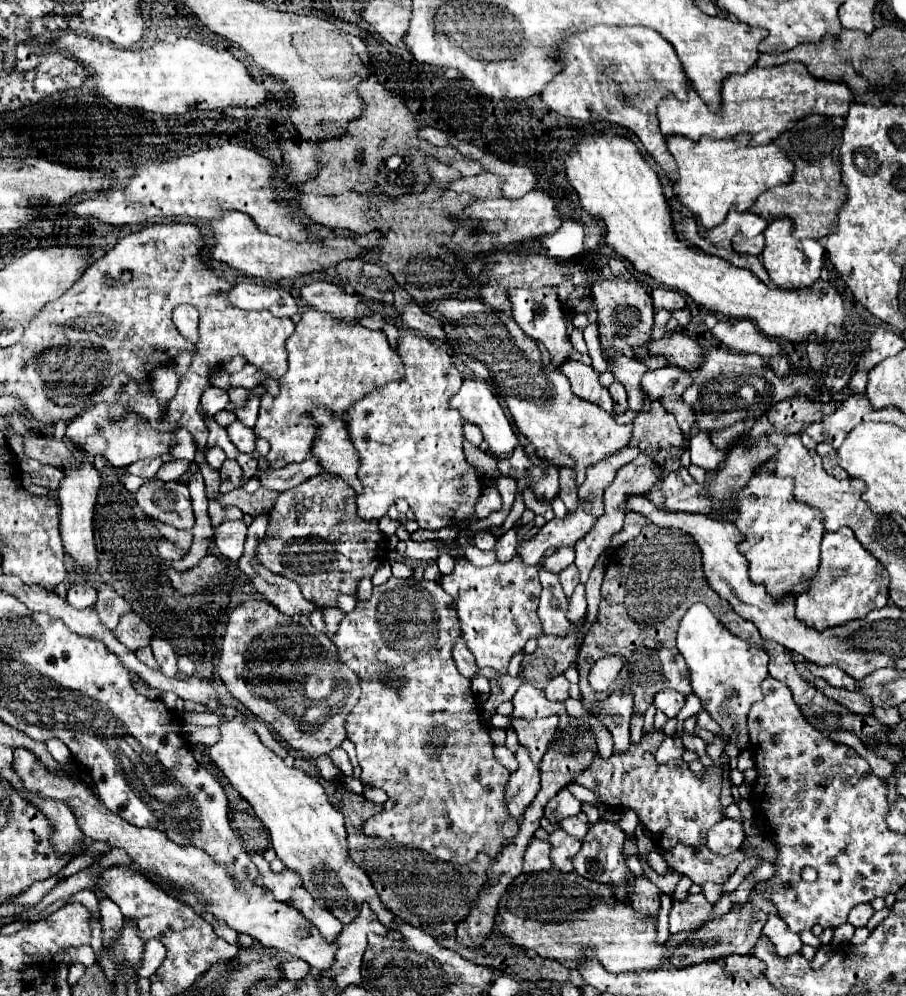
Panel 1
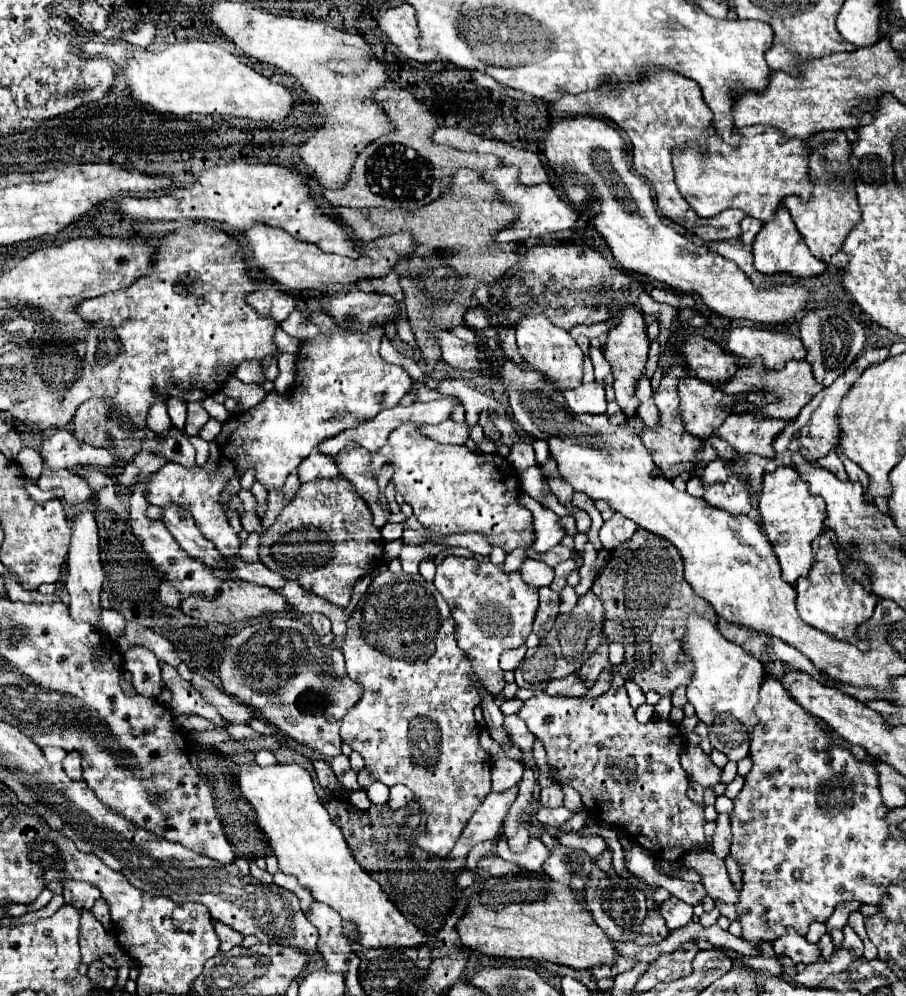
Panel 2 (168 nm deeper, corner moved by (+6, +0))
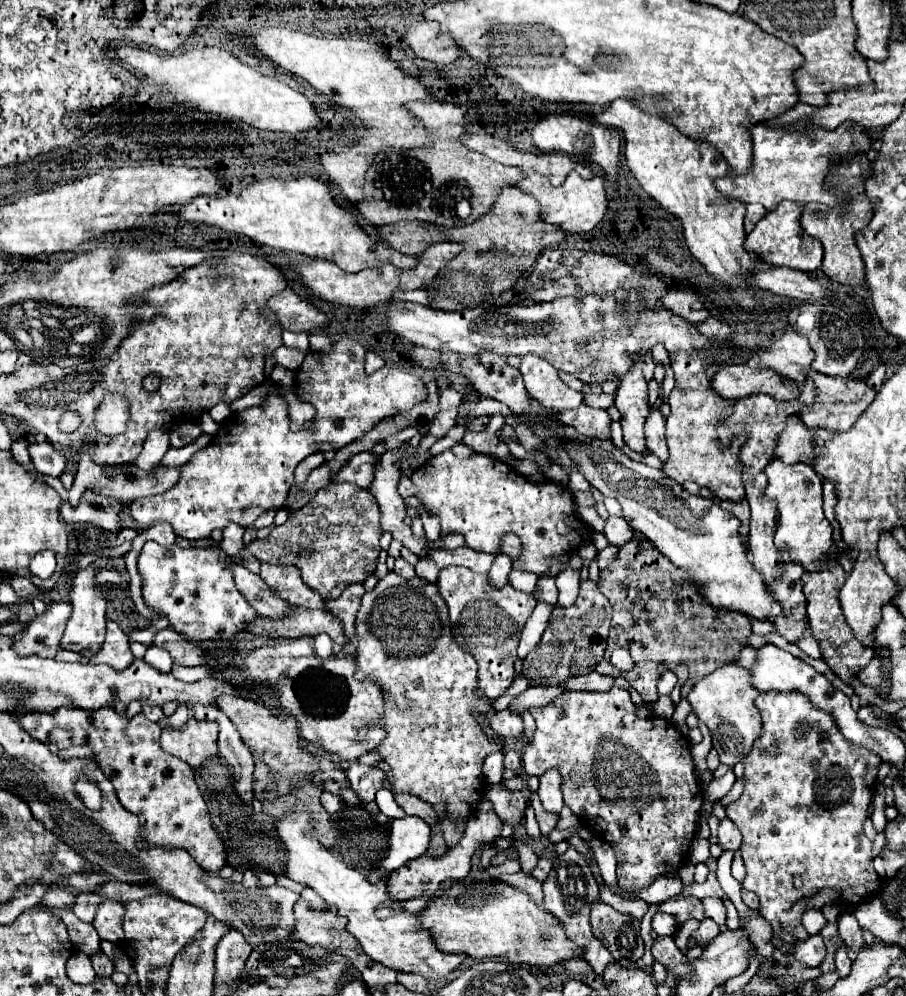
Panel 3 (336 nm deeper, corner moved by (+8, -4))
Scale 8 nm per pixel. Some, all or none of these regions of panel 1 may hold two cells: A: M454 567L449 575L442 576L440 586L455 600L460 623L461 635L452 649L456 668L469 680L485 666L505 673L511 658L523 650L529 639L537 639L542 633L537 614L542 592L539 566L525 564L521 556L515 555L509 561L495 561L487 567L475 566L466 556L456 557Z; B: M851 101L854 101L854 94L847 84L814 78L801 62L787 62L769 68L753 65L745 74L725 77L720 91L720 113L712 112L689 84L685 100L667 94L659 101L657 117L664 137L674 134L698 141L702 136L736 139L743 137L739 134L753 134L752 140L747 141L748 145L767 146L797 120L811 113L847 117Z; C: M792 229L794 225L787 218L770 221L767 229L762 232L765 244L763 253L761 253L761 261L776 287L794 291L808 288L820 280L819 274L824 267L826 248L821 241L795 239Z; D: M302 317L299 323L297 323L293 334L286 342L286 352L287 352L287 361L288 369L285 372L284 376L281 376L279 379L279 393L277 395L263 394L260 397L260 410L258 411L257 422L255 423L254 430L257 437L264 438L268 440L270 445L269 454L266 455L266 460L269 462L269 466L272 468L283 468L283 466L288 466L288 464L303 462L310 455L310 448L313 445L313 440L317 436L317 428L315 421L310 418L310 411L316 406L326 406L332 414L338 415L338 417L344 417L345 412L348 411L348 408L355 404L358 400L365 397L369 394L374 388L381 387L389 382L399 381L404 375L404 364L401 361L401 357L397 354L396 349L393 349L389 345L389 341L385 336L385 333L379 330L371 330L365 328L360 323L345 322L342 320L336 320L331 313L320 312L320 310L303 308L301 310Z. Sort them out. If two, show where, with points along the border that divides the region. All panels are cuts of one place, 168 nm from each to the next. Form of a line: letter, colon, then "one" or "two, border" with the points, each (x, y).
A: two, border (461, 633), (465, 645), (478, 667)
B: one
C: one
D: one

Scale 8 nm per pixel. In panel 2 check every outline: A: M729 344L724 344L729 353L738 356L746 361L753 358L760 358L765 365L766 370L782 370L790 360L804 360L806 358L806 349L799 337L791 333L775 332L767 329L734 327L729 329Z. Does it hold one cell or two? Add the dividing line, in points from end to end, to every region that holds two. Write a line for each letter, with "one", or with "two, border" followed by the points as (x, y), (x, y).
A: one

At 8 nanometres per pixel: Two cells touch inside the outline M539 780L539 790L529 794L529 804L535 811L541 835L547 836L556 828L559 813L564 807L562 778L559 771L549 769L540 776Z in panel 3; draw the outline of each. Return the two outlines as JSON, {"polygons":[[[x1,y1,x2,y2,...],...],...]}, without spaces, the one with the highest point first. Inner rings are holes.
{"polygons":[[[549,769,544,772,540,778,539,790,536,795,540,798,541,805,545,811,549,813,561,813,564,807,562,789,561,789,561,775,559,771]],[[536,793,529,794,529,804,533,806,532,808,535,811,535,818,539,823,541,835,549,835,550,832,556,828,557,821,559,821,559,813,549,813,545,811]]]}

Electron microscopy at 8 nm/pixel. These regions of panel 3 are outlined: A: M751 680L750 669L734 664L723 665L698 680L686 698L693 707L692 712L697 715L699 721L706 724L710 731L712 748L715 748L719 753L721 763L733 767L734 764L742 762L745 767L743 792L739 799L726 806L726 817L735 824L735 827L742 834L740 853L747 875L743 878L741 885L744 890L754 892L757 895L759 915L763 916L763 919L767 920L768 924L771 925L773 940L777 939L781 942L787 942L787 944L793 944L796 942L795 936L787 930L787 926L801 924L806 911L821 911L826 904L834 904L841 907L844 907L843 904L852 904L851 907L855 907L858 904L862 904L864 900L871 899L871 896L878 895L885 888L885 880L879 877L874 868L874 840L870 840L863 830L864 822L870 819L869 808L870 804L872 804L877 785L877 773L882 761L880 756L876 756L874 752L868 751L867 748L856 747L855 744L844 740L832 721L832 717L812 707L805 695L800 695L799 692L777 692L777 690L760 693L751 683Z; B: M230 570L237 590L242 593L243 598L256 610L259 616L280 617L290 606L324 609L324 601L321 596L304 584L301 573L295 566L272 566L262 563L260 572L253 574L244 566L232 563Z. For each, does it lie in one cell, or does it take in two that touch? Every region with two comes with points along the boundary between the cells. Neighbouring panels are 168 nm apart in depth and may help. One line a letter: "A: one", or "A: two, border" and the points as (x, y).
A: two, border (760, 693), (753, 700), (753, 703), (760, 715), (761, 733), (742, 761)
B: two, border (257, 575), (273, 591), (290, 605)

